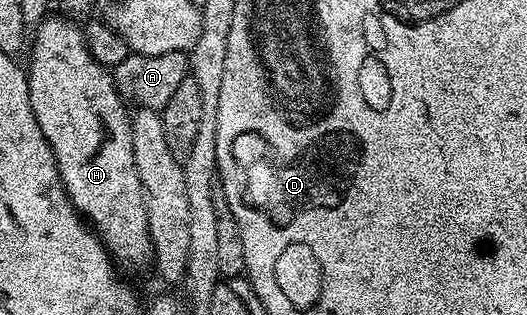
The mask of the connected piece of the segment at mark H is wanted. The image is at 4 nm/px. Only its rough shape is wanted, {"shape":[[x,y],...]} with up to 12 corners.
{"shape":[[69,16],[32,33],[32,111],[121,268],[153,262],[131,114]]}

